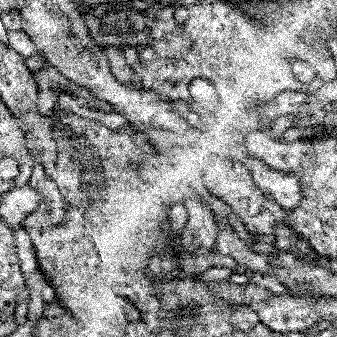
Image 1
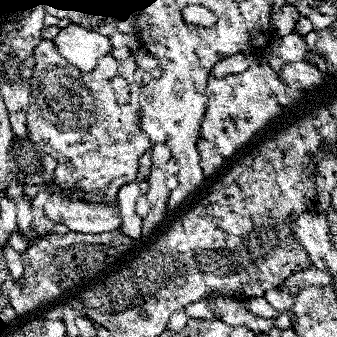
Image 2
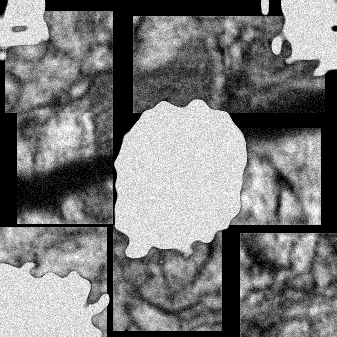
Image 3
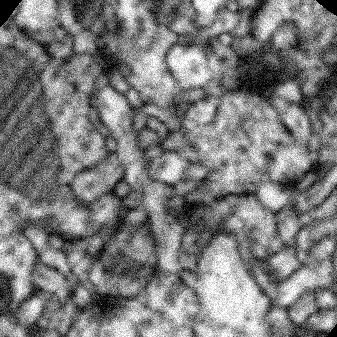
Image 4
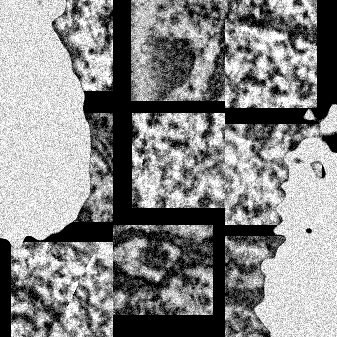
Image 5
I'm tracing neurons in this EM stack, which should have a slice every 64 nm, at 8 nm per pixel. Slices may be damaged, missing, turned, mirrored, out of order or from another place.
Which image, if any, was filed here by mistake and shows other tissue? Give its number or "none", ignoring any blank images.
5

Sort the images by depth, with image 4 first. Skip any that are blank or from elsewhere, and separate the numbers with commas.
4, 3, 2, 1

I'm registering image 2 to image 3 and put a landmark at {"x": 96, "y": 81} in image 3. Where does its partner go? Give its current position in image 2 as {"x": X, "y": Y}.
{"x": 70, "y": 310}

